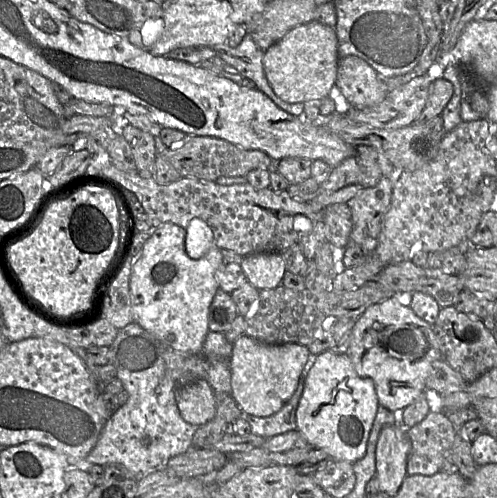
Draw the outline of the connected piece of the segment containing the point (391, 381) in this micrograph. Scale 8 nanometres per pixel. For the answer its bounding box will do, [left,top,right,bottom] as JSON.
[347,296,442,411]

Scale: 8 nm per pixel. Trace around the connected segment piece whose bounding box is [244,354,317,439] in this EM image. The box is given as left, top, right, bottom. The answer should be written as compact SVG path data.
M313 354L309 355L296 390L277 413L268 417L257 417L253 415L244 416L251 427L251 433L268 439L297 429L297 407L303 393L305 379L313 367L316 358L317 357Z

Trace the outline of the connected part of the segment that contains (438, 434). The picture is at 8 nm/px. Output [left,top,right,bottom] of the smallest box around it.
[405,412,456,476]

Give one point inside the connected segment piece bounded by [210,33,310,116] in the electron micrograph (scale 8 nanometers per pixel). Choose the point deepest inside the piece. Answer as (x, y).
(247, 57)

